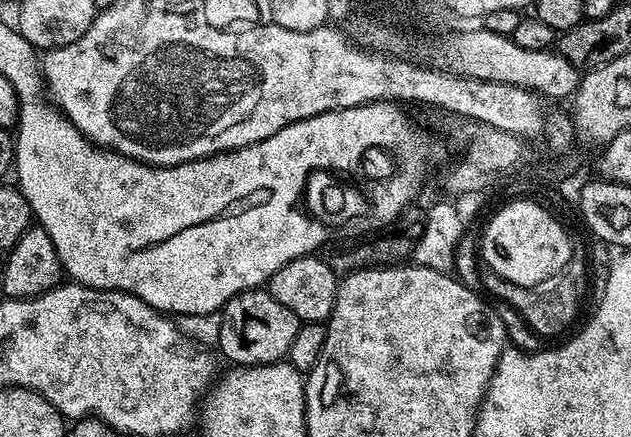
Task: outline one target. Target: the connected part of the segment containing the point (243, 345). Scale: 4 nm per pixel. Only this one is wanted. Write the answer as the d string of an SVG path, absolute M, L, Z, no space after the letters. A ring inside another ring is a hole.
M268 289L240 291L232 295L219 314L221 328L217 347L230 359L230 364L242 367L282 362L288 356L291 341L295 341L295 333L299 333L302 325L291 309L271 297Z

